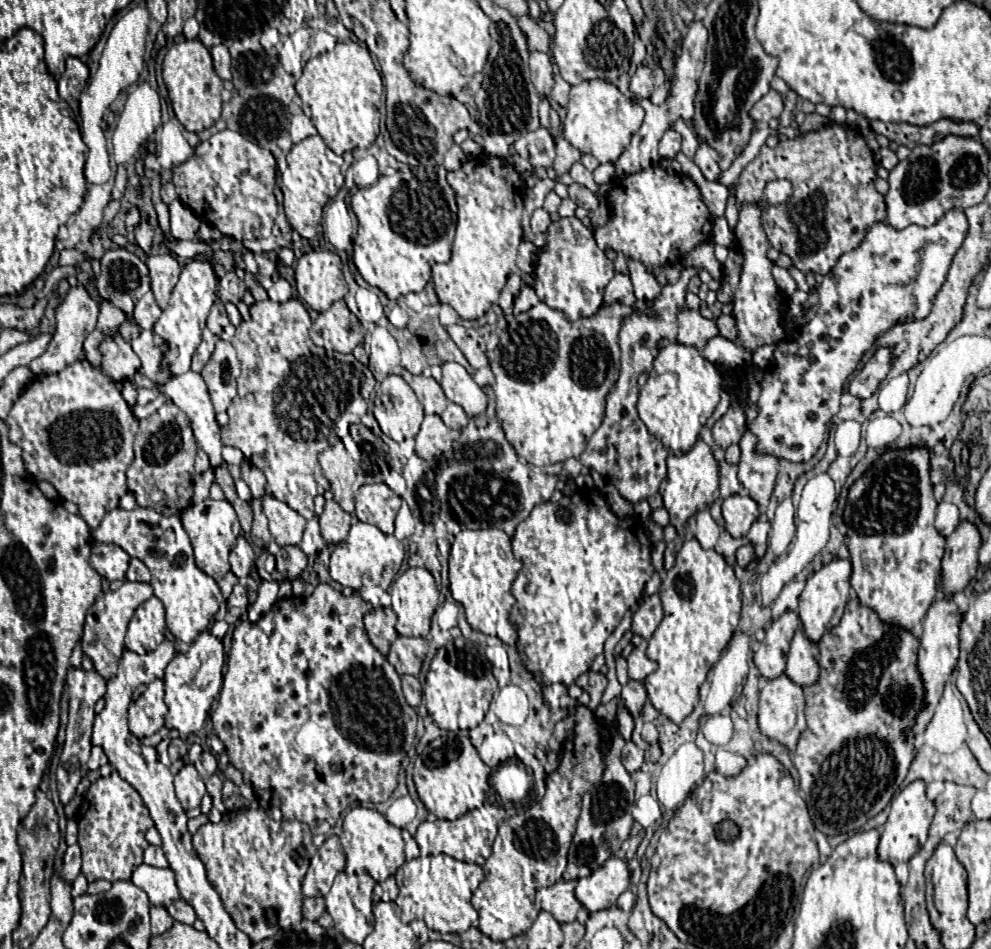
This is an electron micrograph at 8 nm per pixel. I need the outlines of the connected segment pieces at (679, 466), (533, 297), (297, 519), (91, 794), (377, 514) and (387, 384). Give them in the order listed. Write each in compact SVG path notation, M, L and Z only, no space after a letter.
M698 438L696 444L684 454L668 454L668 476L660 484L660 494L664 498L664 508L670 514L670 524L676 526L676 530L680 530L696 510L704 510L712 502L714 492L718 490L718 472L718 462L702 438Z
M522 284L522 290L520 290L520 294L518 294L518 298L514 300L514 313L521 313L527 310L530 310L532 306L536 306L540 302L536 292L530 288L530 286L526 286L526 284Z
M266 494L264 498L260 498L260 502L262 502L264 514L270 520L270 532L274 536L274 540L280 546L300 544L302 532L306 528L306 520L298 512L294 512L292 508L288 508L288 504L276 500L270 494Z
M116 772L92 782L78 814L78 844L82 848L82 874L86 880L130 880L132 872L142 864L142 852L148 846L144 834L152 826L140 794L120 780Z
M368 484L356 492L356 518L374 524L384 534L394 532L394 518L400 510L400 496L386 484Z
M390 374L380 384L374 416L386 436L402 442L406 438L414 438L420 430L424 408L404 378Z

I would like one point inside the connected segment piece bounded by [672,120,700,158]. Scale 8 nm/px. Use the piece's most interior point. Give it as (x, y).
(689, 142)

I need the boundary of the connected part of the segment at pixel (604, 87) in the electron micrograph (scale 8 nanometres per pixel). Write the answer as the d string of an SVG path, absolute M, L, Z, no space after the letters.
M602 80L582 82L570 90L570 104L564 120L564 138L582 154L592 154L598 162L614 162L624 152L626 138L630 144L630 138L642 124L642 118L642 106L634 102L626 104L626 98L614 84Z

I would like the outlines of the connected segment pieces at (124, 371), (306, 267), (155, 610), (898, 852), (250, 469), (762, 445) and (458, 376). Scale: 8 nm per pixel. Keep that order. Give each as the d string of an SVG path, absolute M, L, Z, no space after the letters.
M126 320L114 338L102 342L102 372L112 380L126 380L136 372L136 368L140 368L140 360L128 344L130 338L138 336L138 332L138 326L132 320Z
M310 251L296 264L296 288L300 298L316 312L324 312L332 302L348 294L342 262L336 252Z
M152 596L150 600L138 606L134 618L130 620L124 640L126 650L136 654L146 654L156 650L164 640L164 630L166 630L164 606L156 596Z
M914 780L912 784L908 784L890 804L890 816L884 824L884 830L882 830L882 836L880 836L880 846L878 846L880 858L892 862L894 866L898 862L910 860L920 850L920 846L926 842L928 826L934 818L934 812L936 812L936 806L926 796L926 782Z
M244 460L240 468L242 468L242 480L250 486L254 498L260 498L264 494L264 488L266 488L266 476L262 474L262 470L258 470L248 460Z
M958 208L946 212L934 226L928 228L912 224L904 230L894 230L884 222L878 222L870 228L864 242L856 250L844 254L838 260L830 276L824 276L824 282L818 288L816 316L780 340L774 352L774 360L764 372L762 394L758 400L760 412L750 426L750 430L758 436L760 452L774 454L776 458L786 458L792 462L808 462L816 454L824 440L826 424L840 408L842 386L846 378L856 370L862 354L898 320L916 320L930 314L932 300L944 284L950 262L956 250L962 246L966 232L968 220Z
M456 362L442 364L440 386L442 386L446 398L454 404L460 404L470 418L478 416L486 410L486 394L460 364L456 364Z

